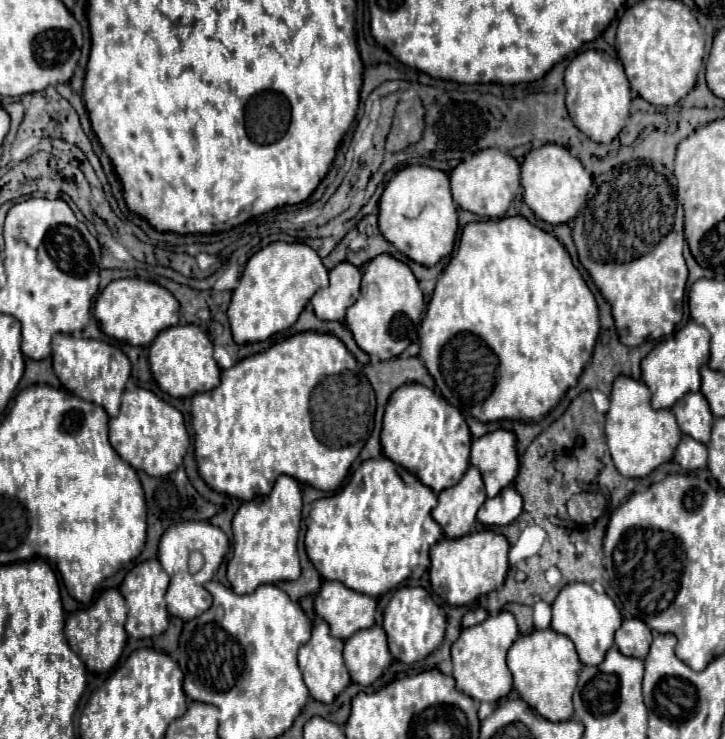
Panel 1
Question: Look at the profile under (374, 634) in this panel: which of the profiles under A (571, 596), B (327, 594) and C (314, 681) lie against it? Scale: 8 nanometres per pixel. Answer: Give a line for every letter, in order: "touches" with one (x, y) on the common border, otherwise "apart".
A: apart
B: touches (358, 630)
C: touches (344, 661)

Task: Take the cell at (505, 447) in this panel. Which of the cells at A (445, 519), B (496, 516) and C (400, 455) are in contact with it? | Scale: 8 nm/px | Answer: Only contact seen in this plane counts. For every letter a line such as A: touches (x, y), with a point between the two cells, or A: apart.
A: touches (481, 477)
B: touches (500, 491)
C: touches (469, 451)

